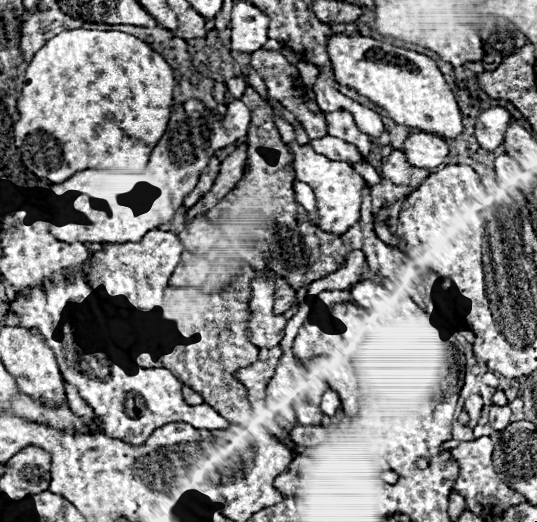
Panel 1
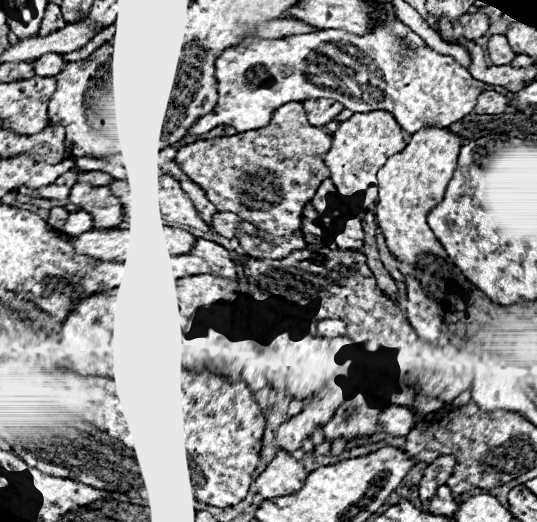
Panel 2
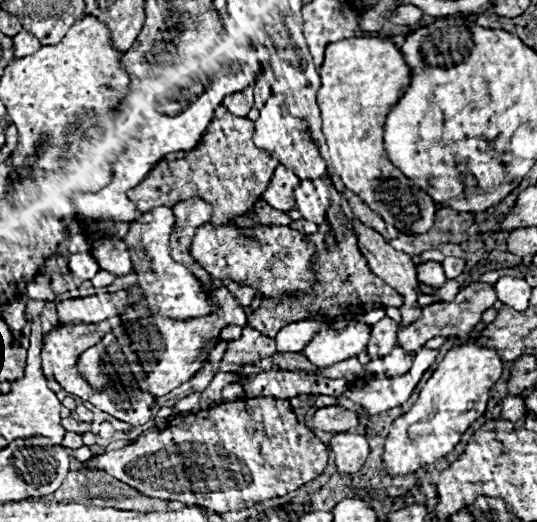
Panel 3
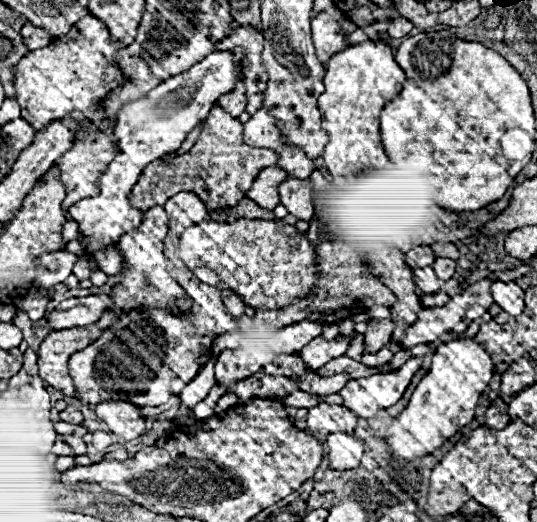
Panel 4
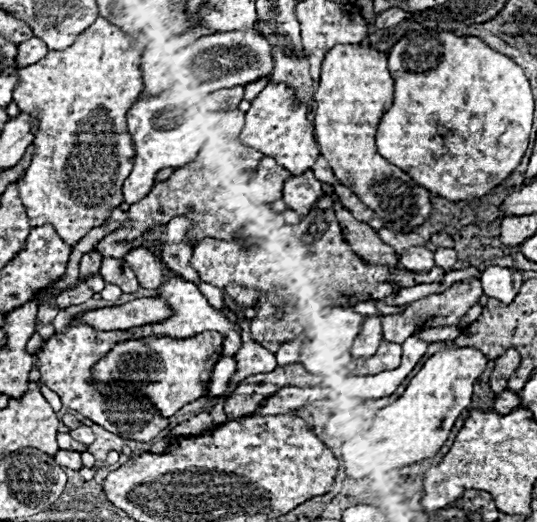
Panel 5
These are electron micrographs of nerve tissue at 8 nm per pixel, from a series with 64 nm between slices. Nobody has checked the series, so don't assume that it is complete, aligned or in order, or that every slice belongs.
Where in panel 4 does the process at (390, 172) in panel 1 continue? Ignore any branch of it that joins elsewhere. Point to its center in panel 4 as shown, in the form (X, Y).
(324, 418)

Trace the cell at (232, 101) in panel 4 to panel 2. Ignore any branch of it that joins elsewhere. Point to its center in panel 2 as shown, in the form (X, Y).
(320, 112)

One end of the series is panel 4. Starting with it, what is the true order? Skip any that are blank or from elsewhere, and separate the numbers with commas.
4, 3, 5, 1, 2

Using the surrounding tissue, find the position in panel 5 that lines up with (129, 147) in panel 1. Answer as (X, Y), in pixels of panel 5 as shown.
(407, 144)

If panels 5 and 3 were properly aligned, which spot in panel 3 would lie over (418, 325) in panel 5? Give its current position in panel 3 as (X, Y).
(431, 332)

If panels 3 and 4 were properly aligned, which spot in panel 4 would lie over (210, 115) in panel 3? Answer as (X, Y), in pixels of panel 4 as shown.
(200, 117)

